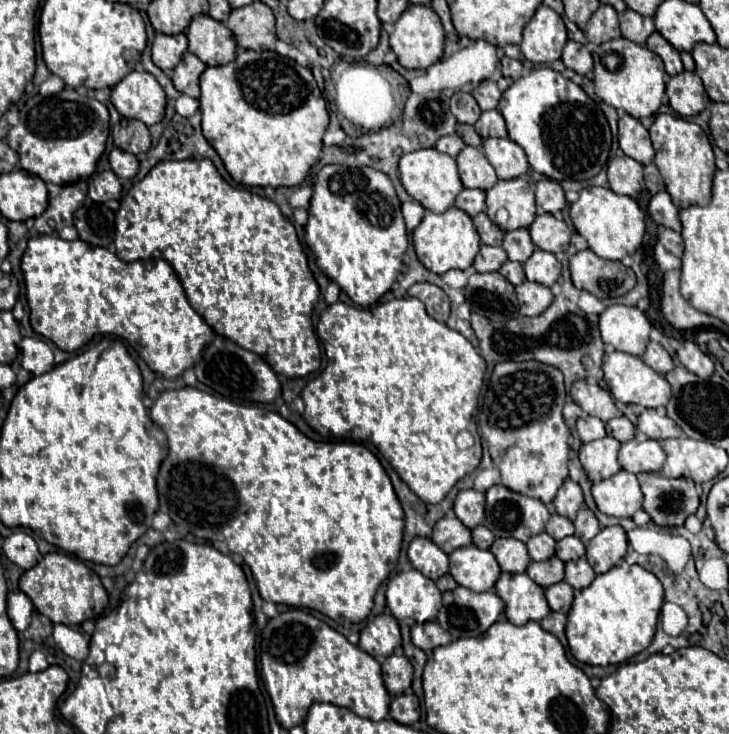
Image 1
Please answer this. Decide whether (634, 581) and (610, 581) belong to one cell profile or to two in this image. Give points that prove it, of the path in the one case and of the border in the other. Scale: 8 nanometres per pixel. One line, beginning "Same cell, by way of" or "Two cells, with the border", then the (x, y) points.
Same cell, by way of (622, 586)

